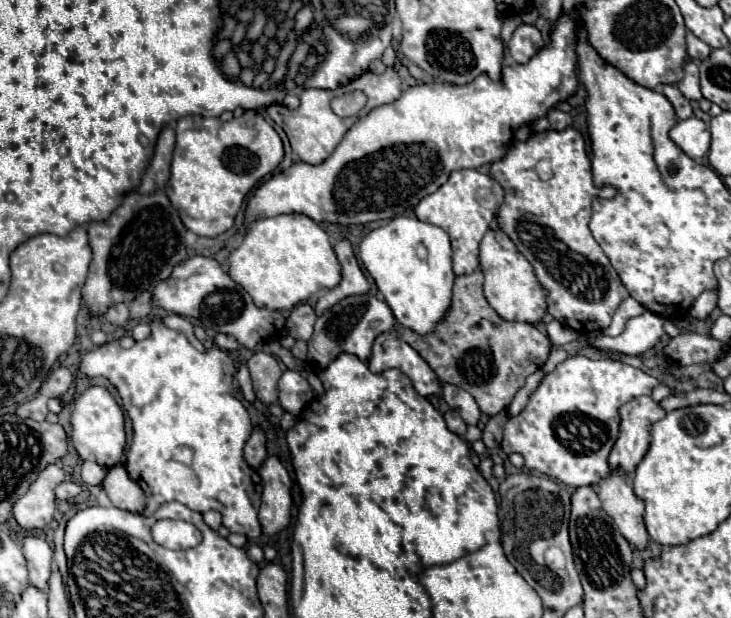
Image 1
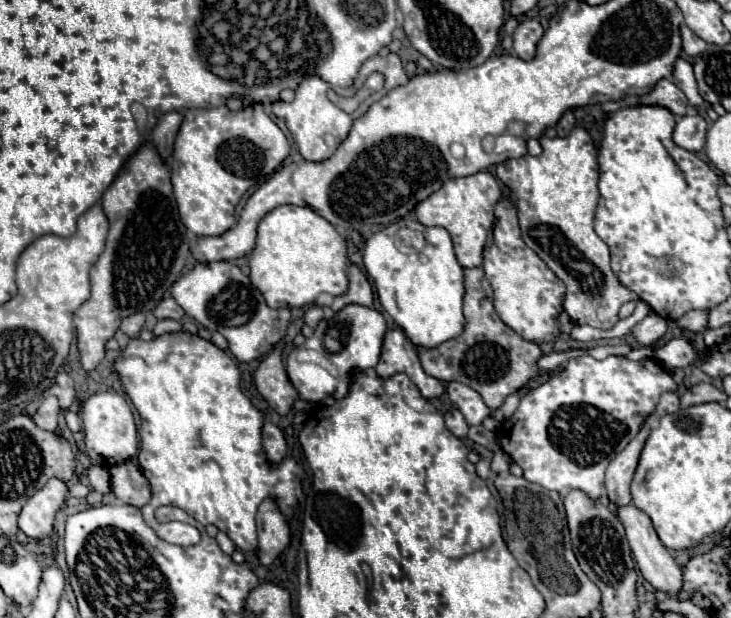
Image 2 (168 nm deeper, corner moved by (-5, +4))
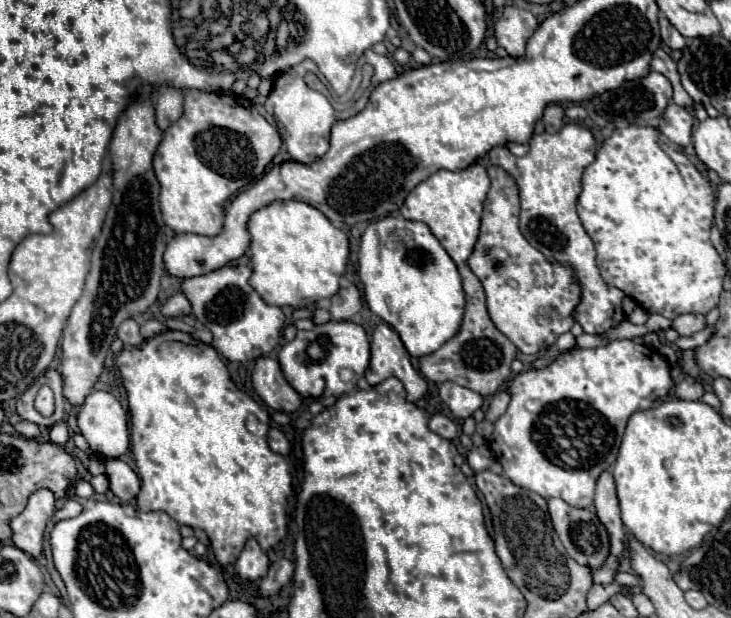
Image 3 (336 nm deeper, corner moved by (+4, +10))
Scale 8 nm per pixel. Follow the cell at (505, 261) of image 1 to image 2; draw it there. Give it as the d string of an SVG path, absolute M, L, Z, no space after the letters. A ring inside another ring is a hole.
M501 200L495 206L494 214L493 239L485 248L483 270L495 292L495 310L509 328L521 334L521 338L545 344L547 340L559 336L557 314L561 310L561 294L565 294L565 284L521 240L517 209L511 200Z

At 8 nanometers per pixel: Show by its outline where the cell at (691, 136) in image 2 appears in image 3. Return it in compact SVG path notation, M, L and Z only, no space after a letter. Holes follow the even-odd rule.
M670 102L664 110L664 114L660 116L658 130L670 142L674 142L678 146L688 146L690 136L692 136L692 124L694 124L694 118L686 112L686 108Z

